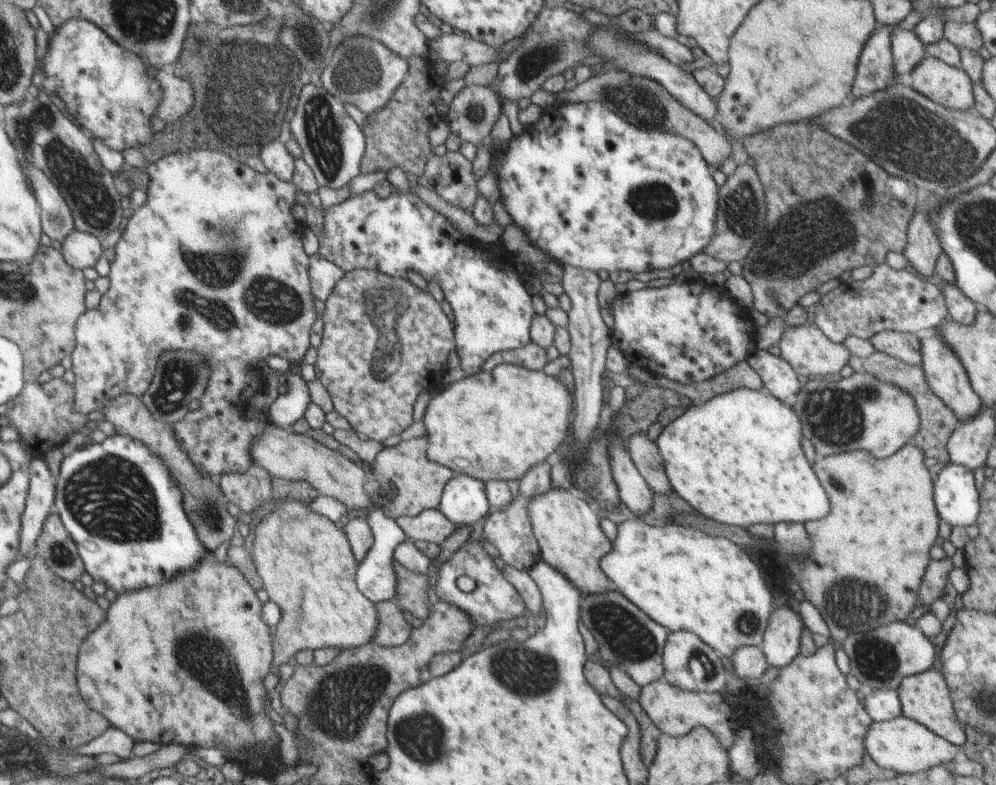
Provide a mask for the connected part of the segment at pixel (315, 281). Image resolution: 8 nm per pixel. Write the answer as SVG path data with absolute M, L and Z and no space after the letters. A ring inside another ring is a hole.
M319 254L309 256L309 279L312 296L325 302L345 270L338 268Z

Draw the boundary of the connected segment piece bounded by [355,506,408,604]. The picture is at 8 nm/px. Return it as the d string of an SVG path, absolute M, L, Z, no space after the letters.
M377 506L375 511L372 511L366 516L368 524L373 534L372 548L367 552L364 560L356 569L355 581L358 590L374 604L384 601L392 601L396 599L396 570L394 570L393 552L400 542L406 542L408 539L406 534L402 532L399 524L396 524L395 519L389 517L382 508Z

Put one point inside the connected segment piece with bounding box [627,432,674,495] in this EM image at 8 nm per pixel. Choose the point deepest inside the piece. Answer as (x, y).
(645, 454)

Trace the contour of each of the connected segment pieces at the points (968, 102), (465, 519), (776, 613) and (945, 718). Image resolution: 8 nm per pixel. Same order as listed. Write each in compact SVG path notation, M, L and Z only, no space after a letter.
M926 56L911 76L916 92L945 108L965 111L975 106L973 82L961 67Z
M455 474L446 483L438 509L452 524L470 524L473 526L479 526L482 520L492 511L484 482L465 474Z
M783 605L773 610L760 646L768 664L781 669L789 665L800 654L804 631L802 618L790 606Z
M938 666L930 668L924 673L904 677L897 691L904 717L923 724L940 738L944 738L950 744L962 748L967 740L965 726L958 720L954 712L950 690L948 690L943 672L940 672Z

